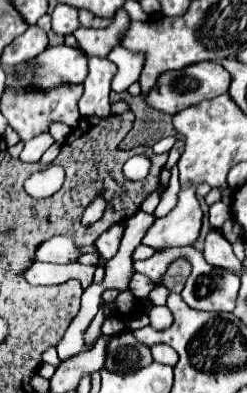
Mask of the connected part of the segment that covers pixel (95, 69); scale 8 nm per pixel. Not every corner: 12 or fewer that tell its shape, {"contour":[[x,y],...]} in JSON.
{"contour":[[89,57],[83,117],[111,115],[109,59]]}

